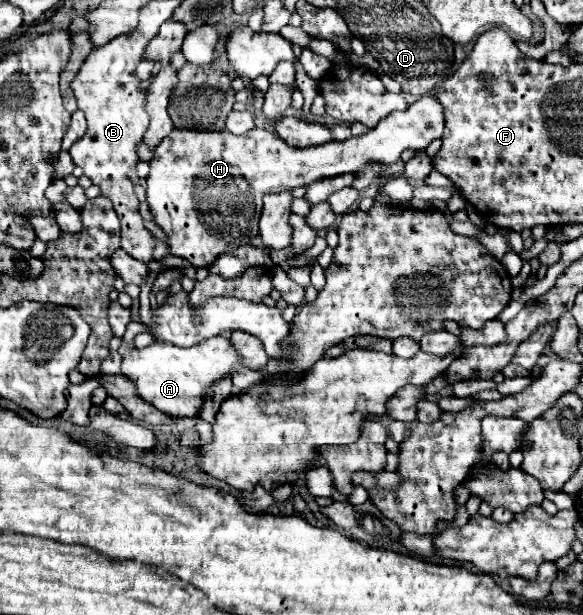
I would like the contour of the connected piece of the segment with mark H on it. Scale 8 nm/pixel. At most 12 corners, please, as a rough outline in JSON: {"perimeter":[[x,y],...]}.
{"perimeter":[[434,96],[370,132],[292,148],[174,128],[146,196],[170,252],[208,266],[262,198],[394,164],[442,138]]}

